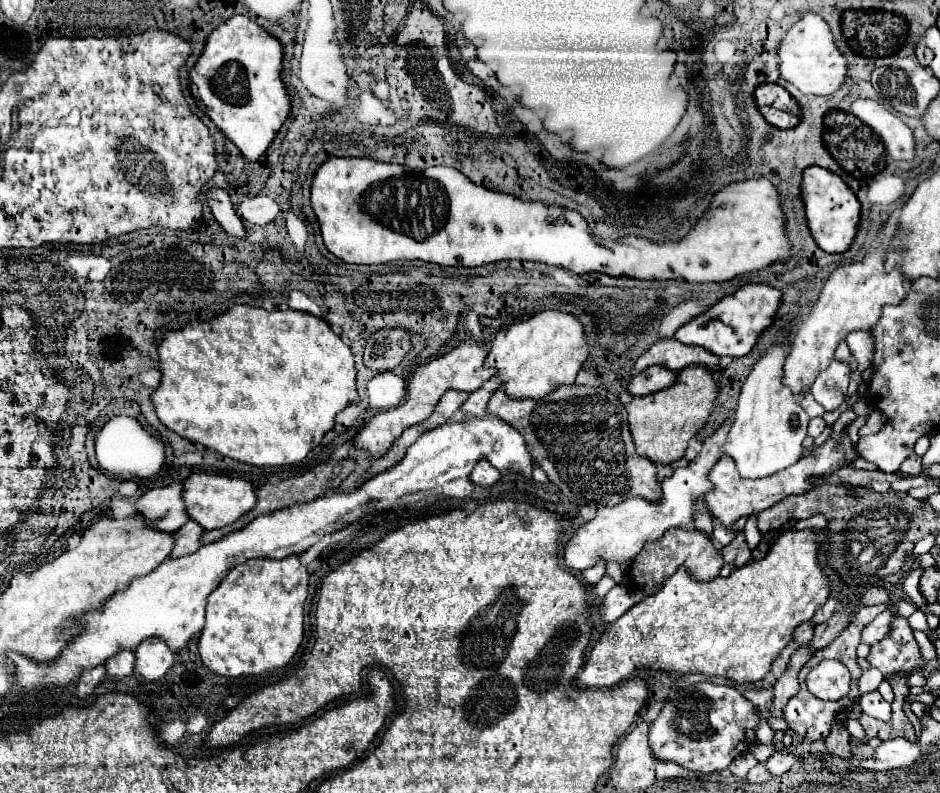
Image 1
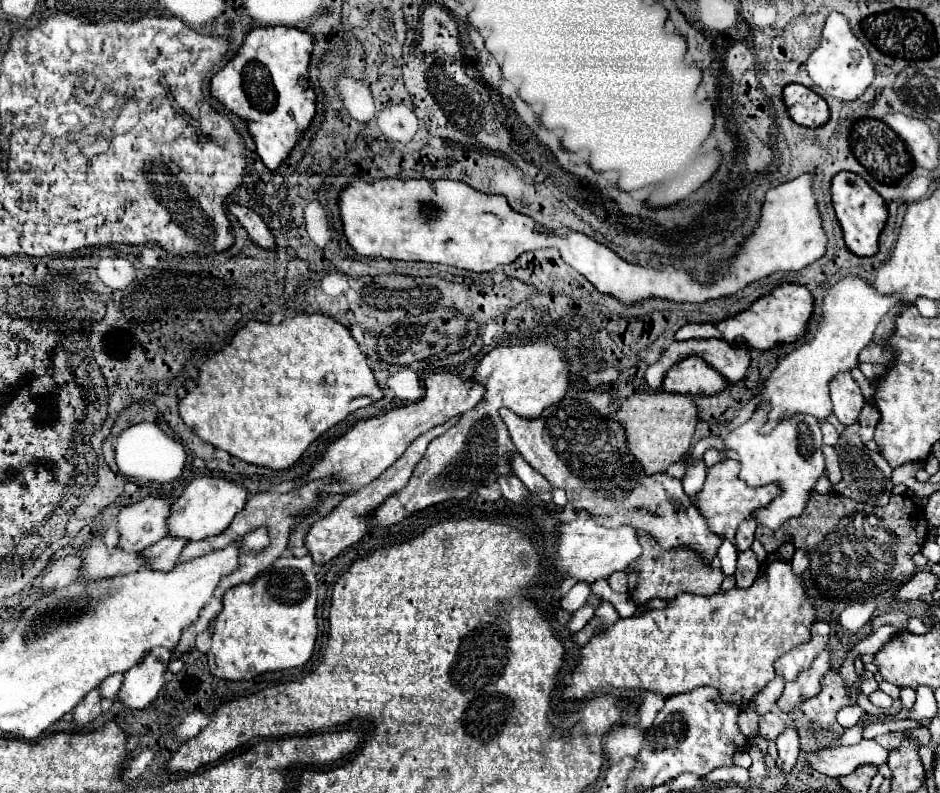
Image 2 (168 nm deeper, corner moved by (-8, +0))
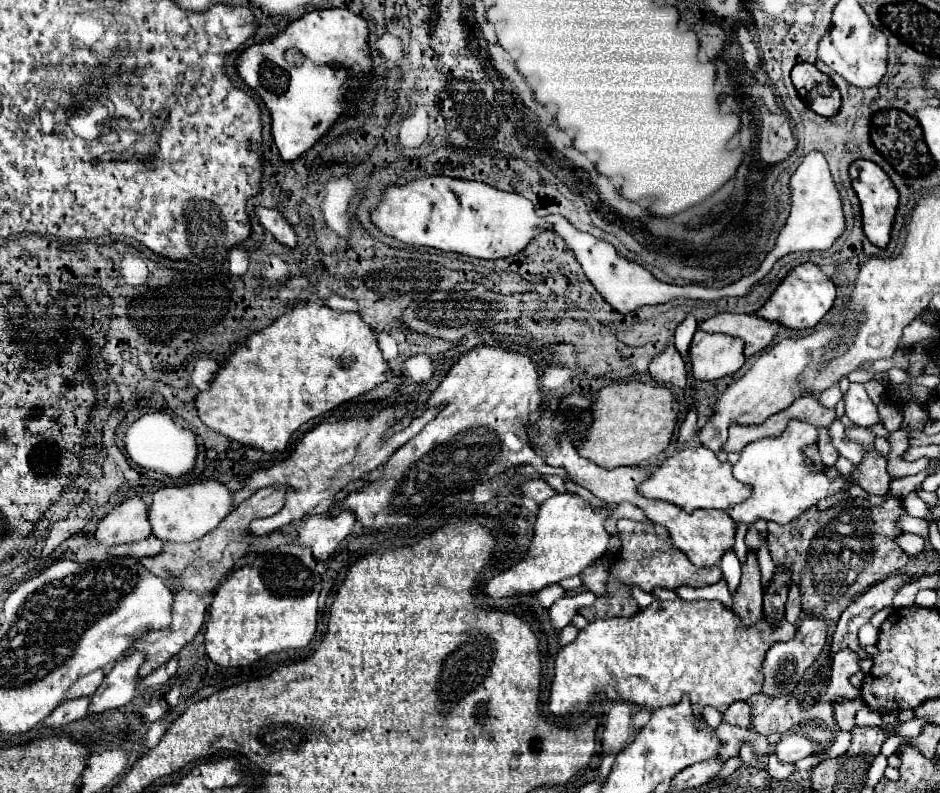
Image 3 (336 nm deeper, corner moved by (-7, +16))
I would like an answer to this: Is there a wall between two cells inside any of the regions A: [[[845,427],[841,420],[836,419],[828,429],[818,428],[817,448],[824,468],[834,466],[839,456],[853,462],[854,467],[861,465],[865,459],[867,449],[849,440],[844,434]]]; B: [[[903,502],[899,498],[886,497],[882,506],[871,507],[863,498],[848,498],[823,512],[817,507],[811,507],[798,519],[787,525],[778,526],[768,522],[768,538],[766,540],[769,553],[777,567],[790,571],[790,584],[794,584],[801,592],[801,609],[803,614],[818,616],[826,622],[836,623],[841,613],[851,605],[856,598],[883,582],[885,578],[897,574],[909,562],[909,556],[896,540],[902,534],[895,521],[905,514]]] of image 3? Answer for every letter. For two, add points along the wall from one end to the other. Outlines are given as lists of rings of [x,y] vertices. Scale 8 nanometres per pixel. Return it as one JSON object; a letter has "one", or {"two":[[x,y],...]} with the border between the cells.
{"A":{"two":[[828,429],[830,441],[839,455]]},"B":"one"}

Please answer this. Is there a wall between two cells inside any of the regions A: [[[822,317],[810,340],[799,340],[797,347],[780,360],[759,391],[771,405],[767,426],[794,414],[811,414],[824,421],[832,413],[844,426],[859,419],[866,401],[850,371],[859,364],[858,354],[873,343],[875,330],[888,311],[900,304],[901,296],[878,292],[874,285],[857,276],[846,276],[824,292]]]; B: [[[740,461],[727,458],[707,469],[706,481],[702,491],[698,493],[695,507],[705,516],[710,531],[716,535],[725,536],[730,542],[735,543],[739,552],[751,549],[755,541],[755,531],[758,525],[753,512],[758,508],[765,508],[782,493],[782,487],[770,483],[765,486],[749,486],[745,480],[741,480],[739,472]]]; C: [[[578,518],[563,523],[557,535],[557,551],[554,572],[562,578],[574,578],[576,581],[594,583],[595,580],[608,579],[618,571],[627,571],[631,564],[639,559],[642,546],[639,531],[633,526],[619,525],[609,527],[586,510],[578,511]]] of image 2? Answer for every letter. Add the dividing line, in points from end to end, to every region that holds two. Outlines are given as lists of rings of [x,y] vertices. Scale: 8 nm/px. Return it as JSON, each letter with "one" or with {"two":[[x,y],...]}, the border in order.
{"A":{"two":[[849,371],[839,371],[827,384],[833,412]]},"B":{"two":[[752,515],[746,517],[737,526],[734,535],[735,542]]},"C":"one"}

